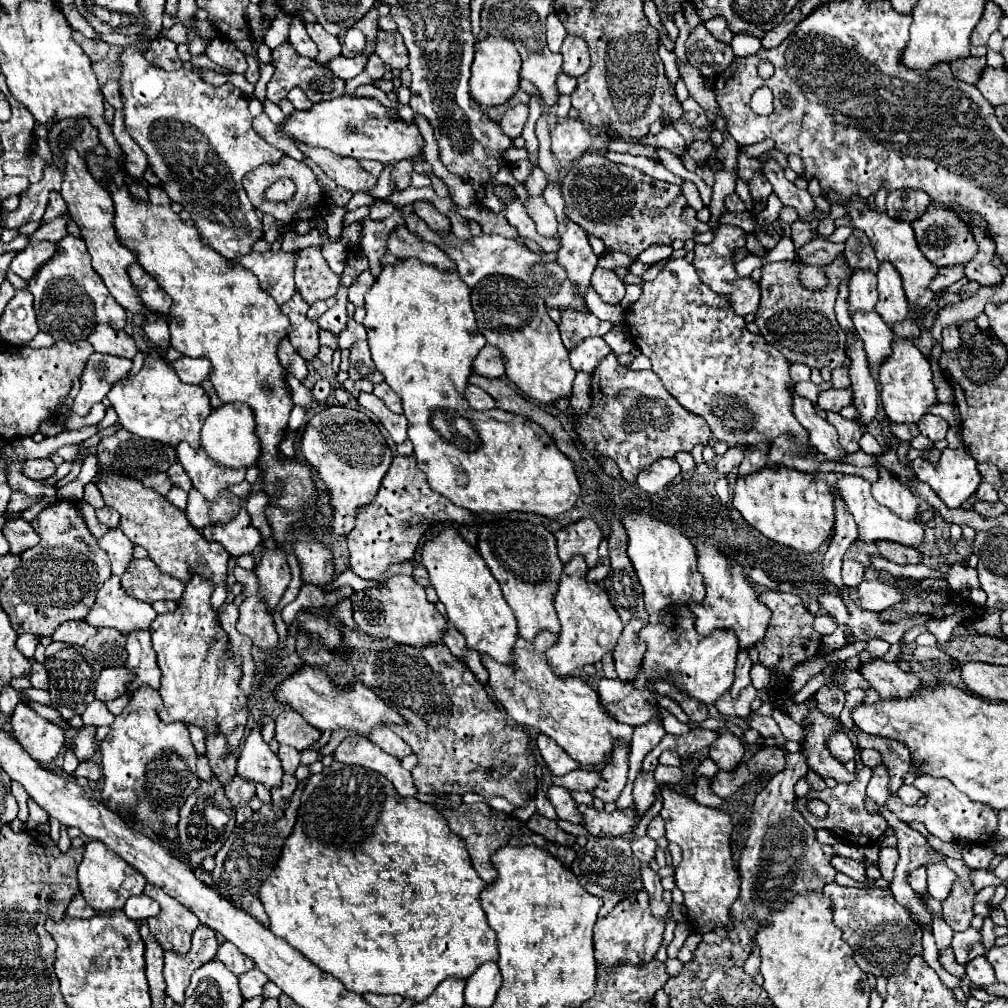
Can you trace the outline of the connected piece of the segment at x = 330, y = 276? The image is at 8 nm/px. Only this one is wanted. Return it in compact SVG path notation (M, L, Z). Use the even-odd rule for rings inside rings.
M306 247L296 253L294 283L296 293L300 293L308 305L314 305L320 299L336 295L340 277L324 261L320 247Z

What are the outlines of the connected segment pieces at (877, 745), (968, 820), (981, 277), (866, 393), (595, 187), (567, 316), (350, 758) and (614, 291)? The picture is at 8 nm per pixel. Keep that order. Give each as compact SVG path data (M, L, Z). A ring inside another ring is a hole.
M854 725L852 731L858 737L860 747L872 747L872 749L878 749L882 753L884 765L890 773L890 791L892 793L898 791L900 785L904 783L904 777L906 777L908 769L912 767L908 747L896 743L894 739L880 739L876 735L864 735L864 731L860 731L856 725Z
M920 775L916 787L926 795L926 805L922 807L910 807L904 805L900 797L892 795L888 799L888 809L904 823L910 821L920 821L926 825L928 833L940 837L942 841L970 841L970 843L984 843L990 841L996 833L998 827L998 813L992 811L992 807L984 807L982 803L972 803L964 793L960 793L958 789L954 789L952 783L948 783L948 779L936 779L932 775Z
M972 227L974 239L978 243L978 255L966 263L966 277L970 281L976 281L978 285L996 285L1002 279L1002 271L992 265L994 257L994 243L984 233L984 227Z
M848 339L848 357L850 357L850 381L852 381L852 405L858 411L856 421L868 425L876 417L878 407L878 387L870 375L866 353L862 341Z
M586 153L574 161L562 179L560 191L570 221L602 239L608 251L622 251L632 259L650 245L672 245L676 239L688 241L712 229L710 223L702 223L696 217L678 185L656 181L634 167L612 163L598 153Z
M560 309L560 333L562 341L568 349L574 349L582 339L592 337L592 335L606 335L612 331L610 321L600 321L594 317L588 309L586 311L576 311L576 309Z
M360 735L346 737L332 755L334 755L334 761L348 763L348 765L362 765L378 771L380 775L392 781L392 785L396 787L396 791L400 791L402 797L418 795L416 785L412 783L410 771L406 771L394 755L388 755L366 737L360 737Z
M596 267L596 271L592 273L592 281L590 281L592 289L602 297L604 303L618 303L618 299L624 297L624 281L620 281L614 271L606 271Z

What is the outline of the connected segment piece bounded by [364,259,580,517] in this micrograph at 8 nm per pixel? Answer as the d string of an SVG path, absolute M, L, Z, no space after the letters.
M404 259L402 263L386 265L366 295L364 327L368 331L374 365L380 369L392 391L402 399L416 465L422 473L426 473L432 491L472 513L522 511L558 517L574 507L580 497L580 483L574 465L538 423L500 409L484 413L472 411L468 401L464 401L464 387L468 385L468 377L472 373L470 363L486 345L486 339L478 333L470 303L470 289L458 273L442 273L418 259Z

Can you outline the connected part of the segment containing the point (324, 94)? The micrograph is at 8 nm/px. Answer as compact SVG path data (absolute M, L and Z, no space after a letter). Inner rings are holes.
M284 43L284 45L280 45L278 49L272 51L272 65L274 65L274 75L272 75L270 83L268 83L268 95L266 97L270 101L274 101L274 103L278 103L280 99L284 99L292 87L300 87L308 95L308 99L312 103L344 95L344 81L342 79L338 79L336 75L332 75L318 61L298 55L296 49L290 43Z

